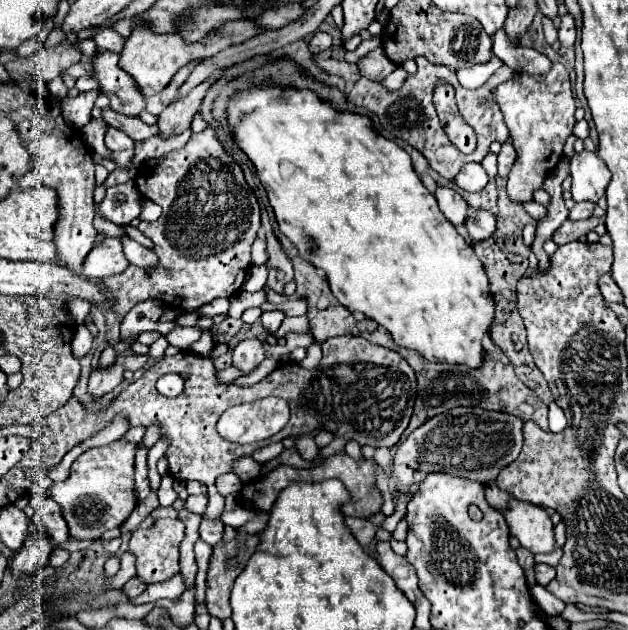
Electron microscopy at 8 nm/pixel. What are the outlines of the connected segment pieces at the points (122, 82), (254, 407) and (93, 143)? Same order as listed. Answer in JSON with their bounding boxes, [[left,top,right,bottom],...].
[[92,51,146,117],[216,399,288,445],[82,119,108,159]]

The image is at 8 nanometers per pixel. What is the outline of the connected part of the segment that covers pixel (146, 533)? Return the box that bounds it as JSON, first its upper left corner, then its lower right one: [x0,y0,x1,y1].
[128,519,184,583]

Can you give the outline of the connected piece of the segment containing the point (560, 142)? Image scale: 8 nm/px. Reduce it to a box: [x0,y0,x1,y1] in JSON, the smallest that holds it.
[494,63,576,203]

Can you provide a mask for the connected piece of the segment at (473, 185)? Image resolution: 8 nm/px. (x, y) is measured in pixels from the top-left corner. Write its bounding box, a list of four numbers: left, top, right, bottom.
[454,163,488,193]

